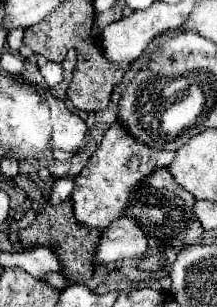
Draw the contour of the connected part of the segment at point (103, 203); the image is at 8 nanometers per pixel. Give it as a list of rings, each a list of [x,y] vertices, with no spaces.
[[[117,118],[111,124],[111,128],[105,132],[101,146],[93,152],[87,166],[75,178],[77,186],[71,196],[75,218],[85,226],[97,228],[103,232],[113,220],[121,218],[129,208],[129,202],[133,202],[135,190],[131,188],[133,184],[139,184],[137,178],[145,178],[157,168],[169,166],[173,158],[175,158],[175,152],[157,152],[147,144],[141,144],[137,138],[133,138],[127,132],[125,124]]]

